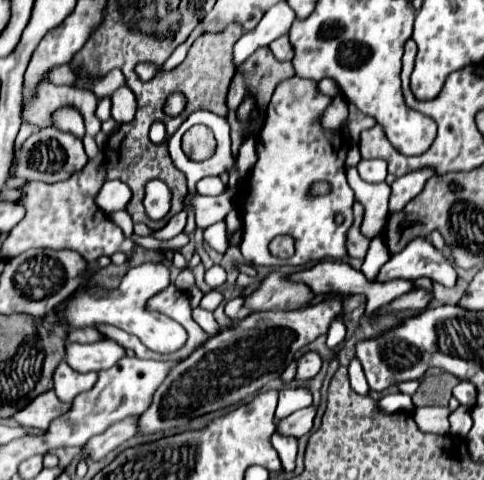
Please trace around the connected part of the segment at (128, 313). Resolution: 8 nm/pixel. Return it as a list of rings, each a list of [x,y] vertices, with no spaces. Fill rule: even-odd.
[[[142,263],[138,267],[132,267],[128,271],[128,275],[123,277],[120,285],[115,289],[115,292],[110,289],[104,289],[100,285],[94,285],[88,281],[92,281],[96,267],[88,265],[88,273],[84,273],[82,277],[82,285],[66,299],[62,301],[56,309],[52,309],[48,315],[44,315],[40,319],[40,325],[44,329],[54,329],[56,325],[68,325],[72,329],[84,329],[84,327],[98,327],[98,325],[112,325],[118,327],[122,331],[134,333],[140,337],[140,341],[162,355],[174,353],[180,347],[184,347],[188,333],[186,329],[172,321],[170,317],[158,313],[158,311],[148,311],[148,301],[158,295],[160,291],[164,291],[170,285],[170,271],[166,265],[162,263]]]

